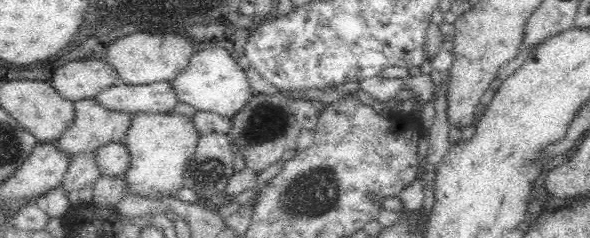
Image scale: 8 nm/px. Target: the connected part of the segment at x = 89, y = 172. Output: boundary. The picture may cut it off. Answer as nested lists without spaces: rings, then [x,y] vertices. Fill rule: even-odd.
[[[97,150],[83,151],[77,154],[67,173],[63,179],[63,184],[67,186],[67,190],[81,189],[87,183],[94,183],[101,177],[103,170],[99,166],[99,157],[97,157]]]

